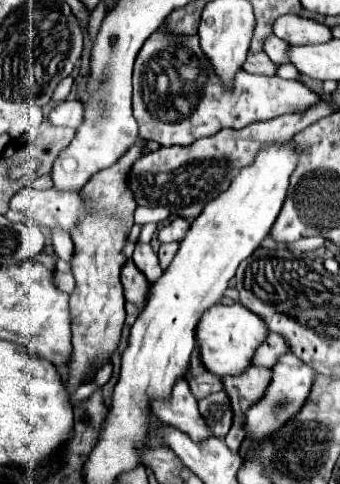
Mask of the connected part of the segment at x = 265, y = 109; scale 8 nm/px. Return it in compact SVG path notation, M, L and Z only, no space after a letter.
M156 31L146 39L144 47L138 53L138 63L142 61L164 61L166 63L166 75L170 77L170 87L178 89L178 99L174 99L172 109L180 111L180 123L178 121L160 121L156 119L144 99L142 89L134 91L134 117L138 121L138 133L146 141L156 141L160 145L190 145L196 139L210 137L218 133L224 127L240 129L242 125L248 125L252 121L266 121L274 119L278 115L286 113L304 113L308 107L314 107L322 101L322 95L314 93L310 87L306 87L300 81L288 81L280 77L264 77L264 75L250 75L246 71L240 71L234 83L234 89L226 89L222 81L214 75L208 59L204 57L198 37L170 37L166 33Z

